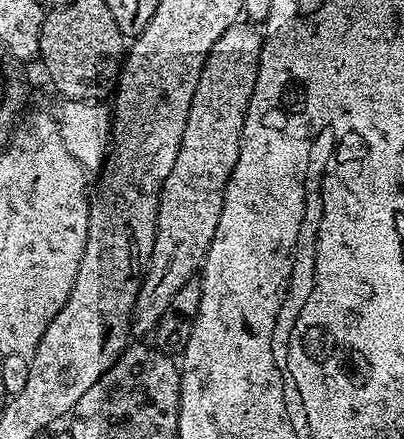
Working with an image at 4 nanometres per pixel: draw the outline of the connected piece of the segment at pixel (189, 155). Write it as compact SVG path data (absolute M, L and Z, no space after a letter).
M240 19L213 43L213 51L209 51L209 59L205 59L201 79L197 79L197 91L193 91L181 151L177 151L173 171L169 171L159 191L153 255L131 312L132 334L154 334L173 295L192 281L207 258L217 231L217 219L221 219L227 184L237 163L239 145L243 142L243 124L257 83L263 34L258 24Z

